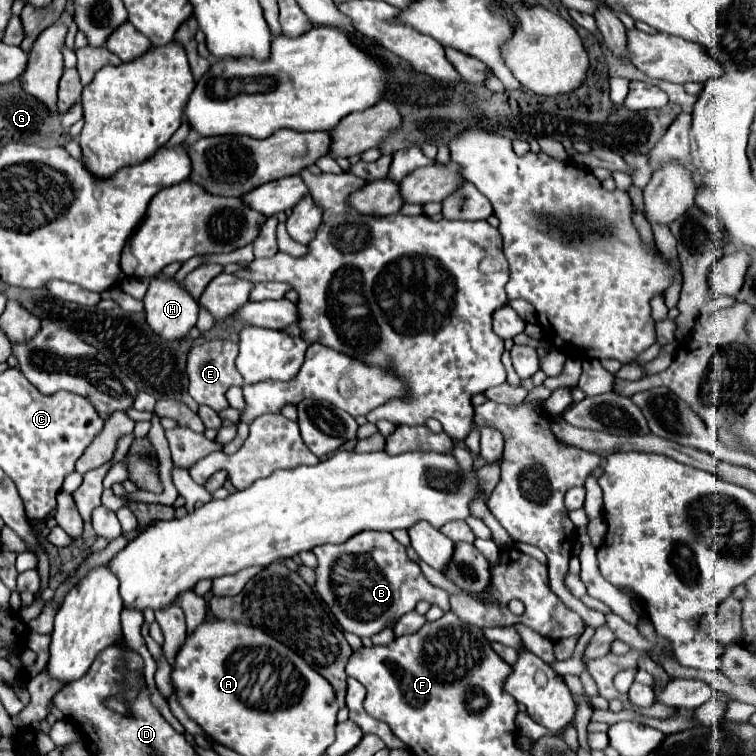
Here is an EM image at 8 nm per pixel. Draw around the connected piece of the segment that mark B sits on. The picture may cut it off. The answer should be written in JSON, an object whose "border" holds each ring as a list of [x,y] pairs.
{"border":[[[358,532],[342,544],[326,544],[314,548],[318,558],[316,566],[316,592],[336,616],[346,632],[360,638],[372,638],[384,628],[392,628],[400,616],[412,612],[420,600],[450,610],[448,592],[432,586],[420,566],[412,562],[406,548],[390,532]]]}

